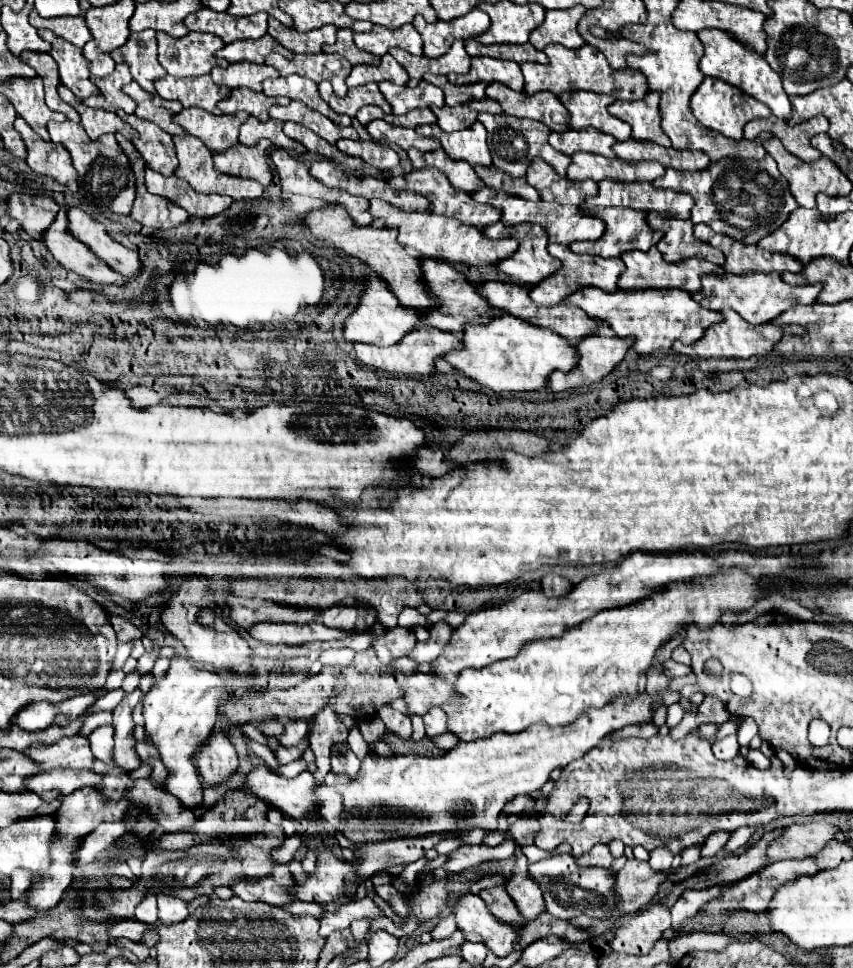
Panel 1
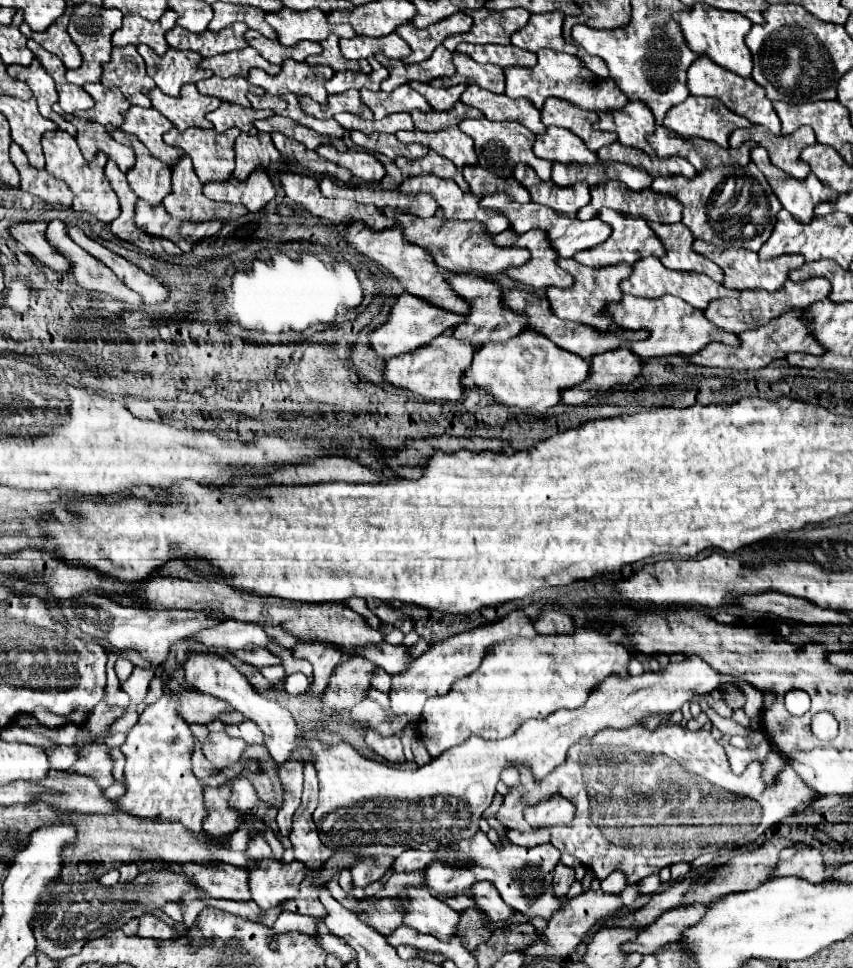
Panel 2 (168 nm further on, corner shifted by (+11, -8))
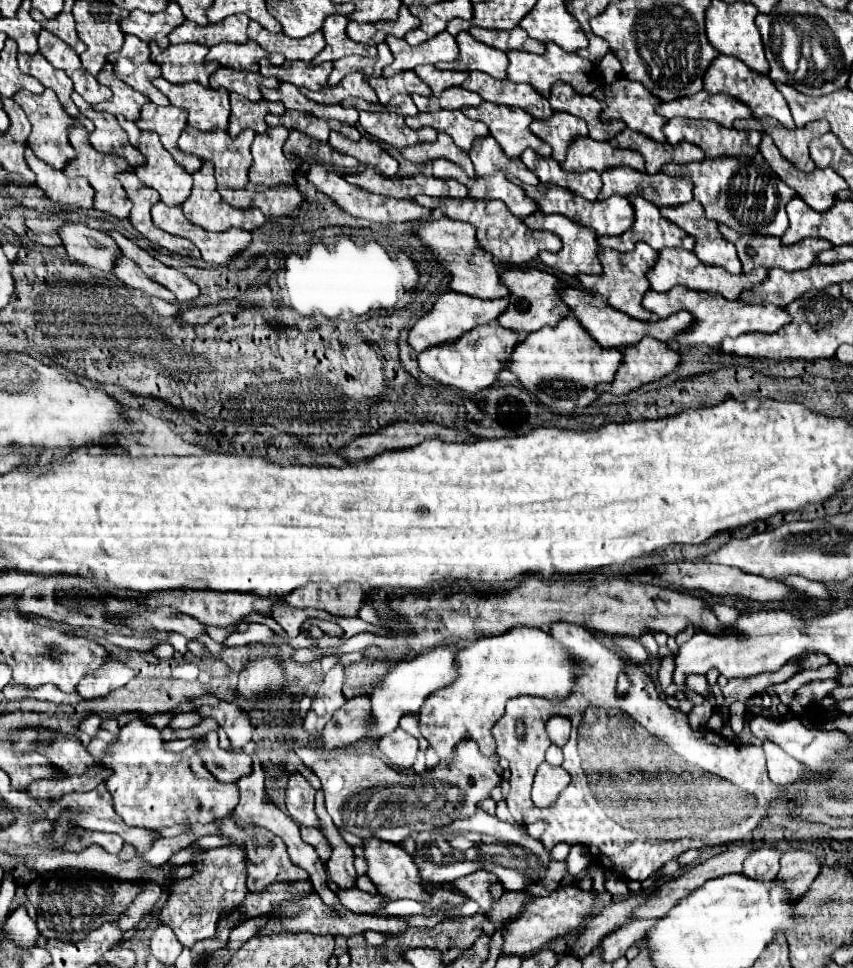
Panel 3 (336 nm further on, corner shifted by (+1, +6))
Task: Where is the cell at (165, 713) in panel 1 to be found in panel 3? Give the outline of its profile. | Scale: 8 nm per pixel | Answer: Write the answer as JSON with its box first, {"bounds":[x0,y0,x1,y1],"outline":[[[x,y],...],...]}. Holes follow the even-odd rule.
{"bounds":[95,721,239,829],"outline":[[[131,721],[121,727],[117,741],[105,751],[95,765],[111,769],[111,777],[105,781],[107,791],[113,795],[115,813],[129,825],[129,827],[143,827],[143,829],[159,829],[169,825],[183,825],[183,823],[211,823],[215,817],[225,817],[231,813],[239,803],[239,789],[235,783],[221,783],[207,773],[205,767],[187,767],[177,753],[169,753],[161,737],[161,731],[147,725],[145,721]]]}

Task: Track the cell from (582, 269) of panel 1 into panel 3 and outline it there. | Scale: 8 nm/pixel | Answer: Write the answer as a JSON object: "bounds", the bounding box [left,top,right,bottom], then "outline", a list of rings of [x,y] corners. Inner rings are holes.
{"bounds":[581,243,659,321],"outline":[[[637,243],[637,247],[631,253],[619,253],[613,249],[601,249],[599,257],[603,261],[603,275],[589,275],[589,277],[581,277],[583,289],[593,291],[597,295],[607,295],[607,301],[611,307],[639,319],[639,321],[649,321],[651,313],[641,305],[643,295],[651,289],[647,273],[649,269],[655,265],[655,261],[659,259],[659,253],[655,249],[651,249],[647,243]]]}

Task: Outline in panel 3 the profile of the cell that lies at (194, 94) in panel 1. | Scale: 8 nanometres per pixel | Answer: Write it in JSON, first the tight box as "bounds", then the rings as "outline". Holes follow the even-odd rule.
{"bounds":[153,77,229,131],"outline":[[[163,77],[155,79],[153,85],[167,95],[171,105],[187,109],[189,125],[199,131],[227,131],[229,127],[229,93],[225,89],[213,91],[203,85],[187,83],[187,85],[171,85]]]}

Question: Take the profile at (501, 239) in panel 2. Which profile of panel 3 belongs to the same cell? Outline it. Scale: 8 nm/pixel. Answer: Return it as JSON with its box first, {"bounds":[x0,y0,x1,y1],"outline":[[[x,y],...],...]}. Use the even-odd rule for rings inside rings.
{"bounds":[525,213,603,275],"outline":[[[533,213],[531,217],[525,219],[525,225],[529,229],[543,229],[543,231],[551,231],[555,235],[559,235],[563,239],[563,249],[557,251],[557,253],[541,253],[539,259],[555,269],[555,271],[561,271],[561,273],[567,273],[567,275],[577,275],[577,273],[593,273],[593,275],[601,275],[603,273],[603,265],[597,257],[599,253],[599,243],[597,243],[597,233],[589,227],[583,227],[583,225],[577,225],[573,223],[571,219],[563,217],[563,215],[547,215],[547,213]]]}

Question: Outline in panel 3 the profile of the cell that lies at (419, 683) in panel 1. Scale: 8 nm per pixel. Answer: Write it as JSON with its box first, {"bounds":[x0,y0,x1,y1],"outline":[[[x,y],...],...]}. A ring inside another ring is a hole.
{"bounds":[321,697,371,749],"outline":[[[353,697],[341,707],[323,729],[321,749],[341,749],[357,743],[363,737],[363,717],[367,717],[371,701],[367,697]]]}

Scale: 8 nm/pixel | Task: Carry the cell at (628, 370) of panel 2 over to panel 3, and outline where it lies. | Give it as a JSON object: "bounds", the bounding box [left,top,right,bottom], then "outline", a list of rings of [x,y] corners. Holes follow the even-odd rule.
{"bounds":[599,337,681,395],"outline":[[[643,337],[637,345],[627,347],[627,349],[623,351],[623,363],[621,363],[617,375],[615,375],[613,385],[601,385],[599,391],[605,389],[605,391],[613,391],[615,395],[625,395],[625,393],[629,393],[629,391],[639,389],[641,385],[653,383],[653,381],[669,375],[671,371],[675,371],[675,367],[679,365],[679,361],[681,361],[681,357],[679,357],[679,353],[677,353],[671,345],[661,343],[661,341],[655,341],[655,339],[651,339],[651,337]]]}

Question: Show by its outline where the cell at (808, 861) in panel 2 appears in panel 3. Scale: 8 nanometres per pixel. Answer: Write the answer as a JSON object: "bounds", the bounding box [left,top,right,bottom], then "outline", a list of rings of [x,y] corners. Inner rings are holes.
{"bounds":[777,851,821,897],"outline":[[[785,851],[781,855],[781,869],[777,873],[777,879],[791,893],[791,897],[801,897],[819,875],[819,871],[821,863],[815,853]]]}

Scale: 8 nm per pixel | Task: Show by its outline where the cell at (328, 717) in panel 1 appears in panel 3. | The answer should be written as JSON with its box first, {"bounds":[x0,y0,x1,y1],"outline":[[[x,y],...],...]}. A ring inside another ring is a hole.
{"bounds":[315,789,357,889],"outline":[[[322,789],[317,791],[315,795],[315,812],[324,826],[323,833],[325,833],[325,837],[329,839],[329,843],[333,847],[333,855],[327,863],[327,871],[329,871],[331,879],[337,883],[339,889],[351,889],[357,881],[357,871],[353,867],[353,849],[351,849],[351,845],[347,845],[341,839],[337,827],[335,827],[326,811]]]}

